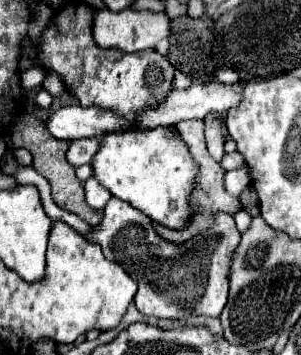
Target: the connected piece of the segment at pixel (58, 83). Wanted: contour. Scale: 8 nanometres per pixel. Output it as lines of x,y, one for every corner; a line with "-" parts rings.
49,73
45,77
42,87
47,90
53,97
59,96
65,90
65,84
61,80
50,80
55,73

